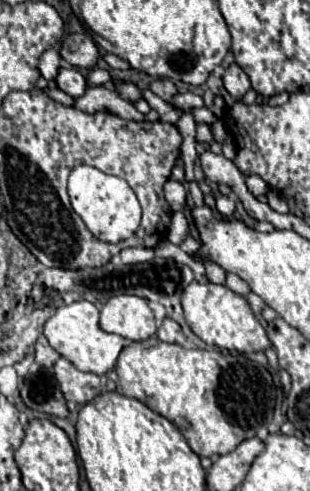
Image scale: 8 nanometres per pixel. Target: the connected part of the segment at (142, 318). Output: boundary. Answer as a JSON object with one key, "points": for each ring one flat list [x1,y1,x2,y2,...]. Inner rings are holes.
{"points":[[118,295,106,301,100,311,100,327,130,341,146,341,156,333,148,301,134,295]]}

